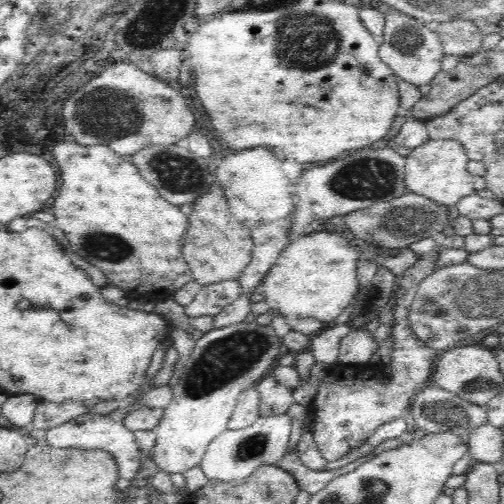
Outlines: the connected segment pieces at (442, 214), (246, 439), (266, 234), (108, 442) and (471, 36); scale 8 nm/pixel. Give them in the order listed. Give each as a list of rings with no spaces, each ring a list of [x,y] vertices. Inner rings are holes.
[[[407,192],[404,196],[393,198],[388,202],[375,202],[363,208],[344,215],[350,231],[356,238],[367,244],[377,244],[387,248],[406,248],[410,244],[424,238],[433,238],[444,230],[449,219],[448,206],[438,204],[419,194]]]
[[[287,413],[259,416],[254,424],[239,429],[226,429],[219,434],[205,452],[200,468],[209,480],[236,482],[246,480],[256,472],[260,465],[275,465],[287,453],[292,421]]]
[[[282,218],[250,228],[254,246],[250,262],[236,280],[239,294],[248,294],[256,290],[260,280],[263,280],[274,266],[276,259],[288,244],[288,232],[292,226],[290,222],[291,218]]]
[[[89,414],[77,416],[66,424],[60,424],[49,429],[45,429],[46,442],[54,448],[84,448],[90,451],[110,452],[116,465],[120,478],[132,481],[139,472],[142,465],[142,453],[138,449],[136,438],[131,430],[128,430],[122,419],[102,414]]]
[[[461,17],[440,23],[436,32],[442,41],[445,55],[460,58],[478,53],[484,37],[474,22]]]

